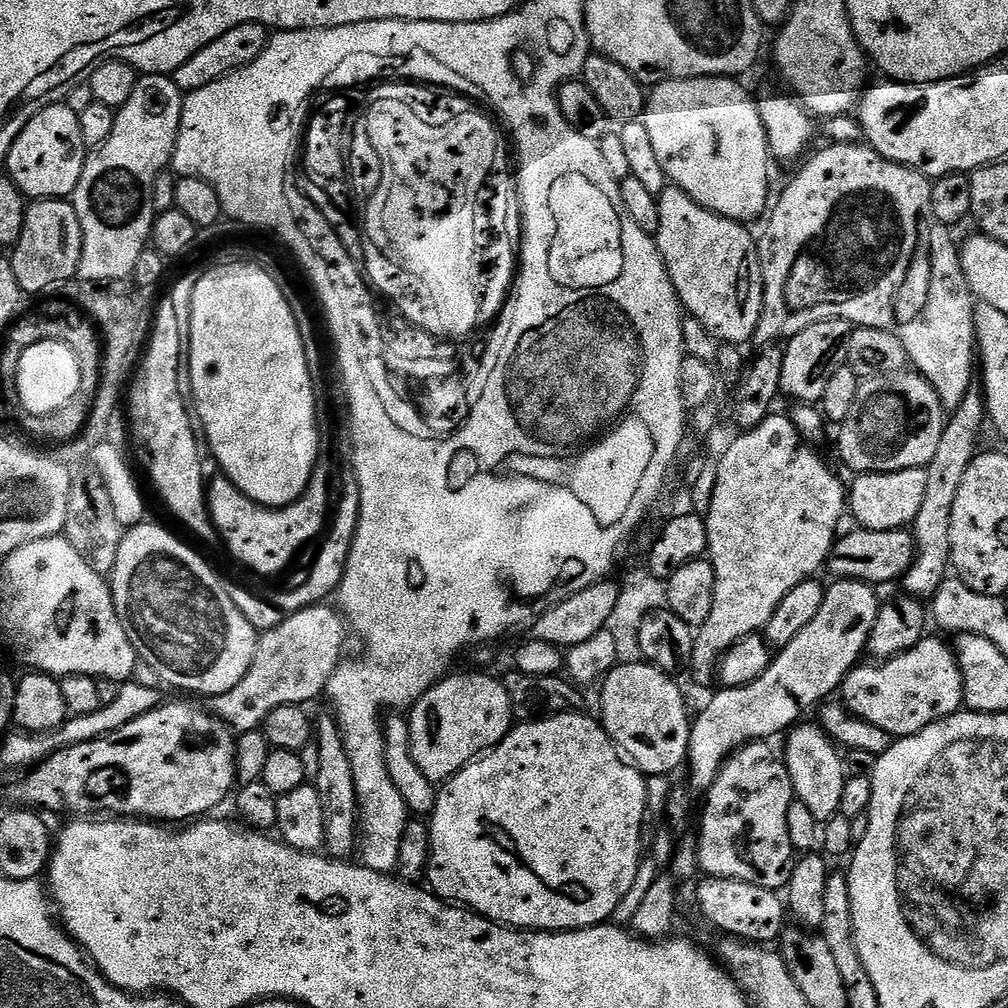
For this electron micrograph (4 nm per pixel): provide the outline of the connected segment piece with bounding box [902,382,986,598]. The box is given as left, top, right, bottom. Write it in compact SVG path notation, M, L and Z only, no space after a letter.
M973 382L962 406L947 417L944 433L938 441L938 451L934 453L934 458L930 458L926 468L926 494L910 525L910 531L916 538L916 557L902 578L903 591L907 595L932 598L946 579L952 558L950 522L954 514L954 498L958 498L958 486L962 486L962 478L966 478L966 470L970 470L970 462L978 454L976 443L980 440L984 424L986 428L984 390L979 383Z

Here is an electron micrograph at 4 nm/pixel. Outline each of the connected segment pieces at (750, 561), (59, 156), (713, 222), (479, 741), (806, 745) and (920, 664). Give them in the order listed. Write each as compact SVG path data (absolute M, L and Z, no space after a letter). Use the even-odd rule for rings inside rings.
M773 414L767 416L761 424L751 428L749 432L740 432L737 440L729 446L724 452L724 457L719 458L717 463L717 484L714 486L713 497L710 498L710 506L706 515L706 534L708 535L707 559L712 561L714 570L714 606L710 609L710 618L696 632L696 641L694 642L694 654L690 665L690 673L700 684L708 684L717 675L720 660L742 638L750 634L760 632L770 622L774 610L778 610L778 602L798 586L798 582L811 580L817 575L819 568L823 569L828 563L828 557L832 554L832 546L838 539L838 533L841 531L840 519L846 516L846 484L843 484L830 469L824 465L824 460L819 456L819 451L814 450L813 445L804 441L794 430L791 419L787 415L779 416Z
M64 102L51 104L50 107L43 108L38 114L34 114L34 118L30 118L30 122L26 122L22 134L18 134L14 146L8 152L7 175L12 177L18 190L23 192L29 201L63 200L71 197L72 191L78 186L78 178L82 178L86 149L82 138L80 113L75 107L67 108L66 105L67 103Z
M666 187L658 197L658 230L654 239L670 274L670 282L680 297L683 311L702 322L702 326L706 326L708 333L720 344L744 346L747 340L751 341L764 305L764 279L760 273L758 244L744 228L747 227L743 223L706 210L678 187Z
M480 670L472 671L476 672L464 672L461 676L449 674L443 680L439 680L418 703L412 705L407 717L414 762L418 762L418 770L422 770L422 774L426 774L426 778L430 778L437 786L443 785L444 781L458 774L467 764L484 753L497 748L514 727L514 705L503 679L495 680L492 676L483 676L480 673L483 671Z
M801 723L787 733L788 745L782 748L782 759L792 779L795 799L807 806L817 822L827 822L839 813L846 769L841 753L836 753L837 745L828 739L828 733L815 723L808 723Z
M928 634L918 646L894 658L857 664L841 684L839 695L853 716L899 738L918 734L926 726L961 711L964 683L953 645Z

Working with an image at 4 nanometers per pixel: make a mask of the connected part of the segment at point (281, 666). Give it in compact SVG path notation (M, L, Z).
M328 607L303 608L301 612L285 615L274 630L263 633L257 639L256 653L242 682L234 690L226 690L226 694L211 697L212 715L225 720L237 733L254 732L263 725L270 710L287 704L308 706L311 700L323 697L332 671L345 655L344 643L350 637L343 615L335 607Z

